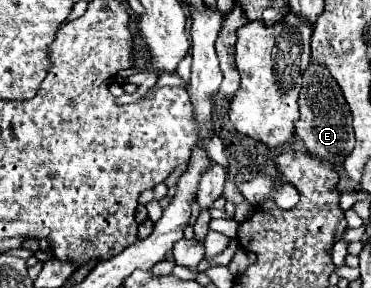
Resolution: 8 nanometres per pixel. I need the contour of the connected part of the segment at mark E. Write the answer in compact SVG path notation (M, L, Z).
M309 63L307 73L303 73L303 89L299 93L301 117L295 121L295 135L305 143L311 155L339 167L355 147L355 135L351 127L351 111L341 95L339 85L319 63Z

